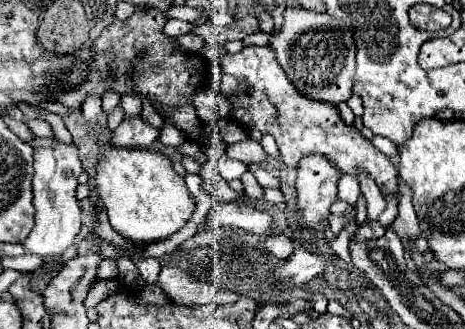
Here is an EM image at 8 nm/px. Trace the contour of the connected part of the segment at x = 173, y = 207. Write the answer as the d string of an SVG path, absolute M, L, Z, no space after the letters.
M108 141L102 143L94 181L98 197L108 209L114 231L136 243L168 239L188 223L196 209L194 197L190 195L184 177L174 171L170 157L154 149L130 149L116 147Z

